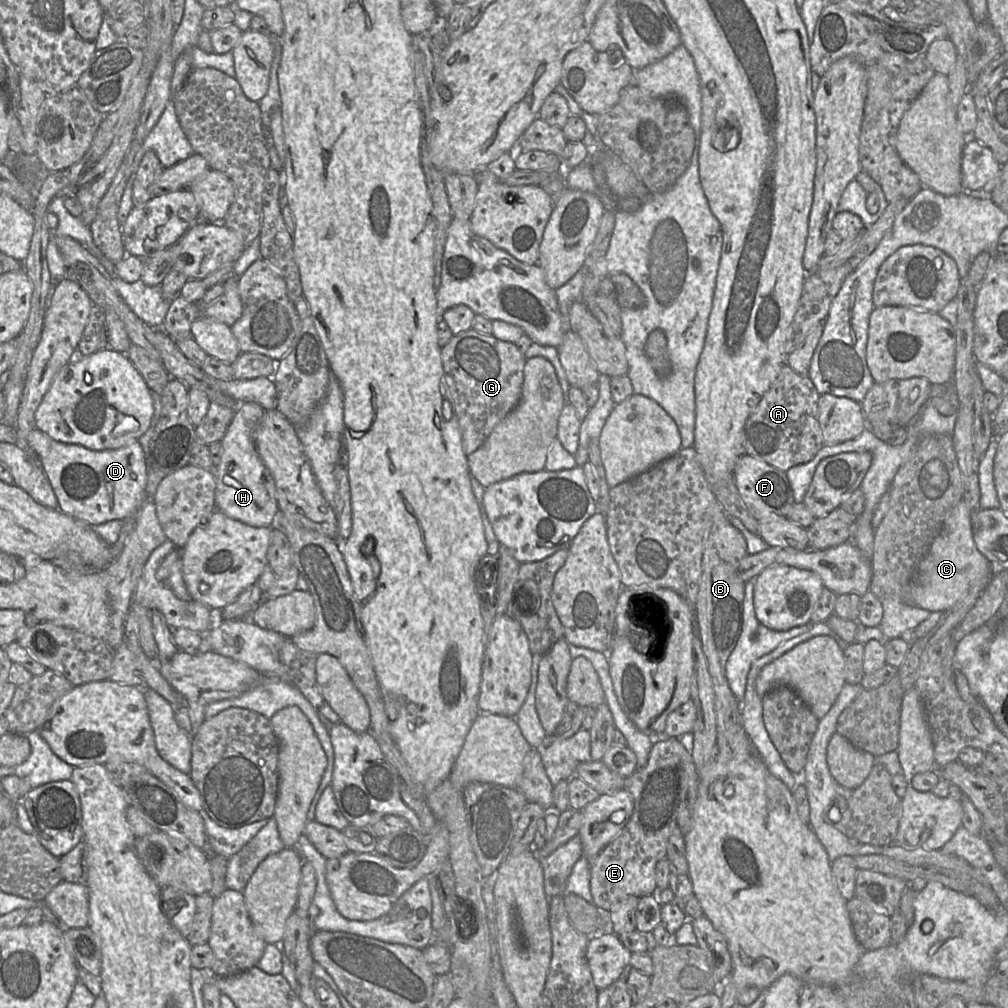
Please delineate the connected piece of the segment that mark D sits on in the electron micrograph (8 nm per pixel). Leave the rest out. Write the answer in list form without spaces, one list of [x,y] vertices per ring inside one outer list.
[[[34,428],[27,436],[29,448],[38,457],[58,502],[58,510],[89,525],[100,525],[111,520],[124,520],[141,507],[146,498],[147,460],[139,441],[117,449],[95,451],[78,444],[66,444],[52,439]]]

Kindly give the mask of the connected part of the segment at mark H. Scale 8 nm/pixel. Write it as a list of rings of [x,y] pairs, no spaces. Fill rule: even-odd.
[[[240,403],[221,440],[223,453],[220,464],[211,469],[216,477],[216,509],[228,517],[253,527],[278,527],[278,504],[272,475],[264,465],[254,443],[254,430],[265,410],[257,403]]]

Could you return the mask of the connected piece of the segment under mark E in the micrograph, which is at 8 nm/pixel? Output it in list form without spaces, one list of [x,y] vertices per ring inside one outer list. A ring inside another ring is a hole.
[[[670,737],[653,744],[645,766],[637,768],[625,778],[623,789],[632,795],[634,801],[632,816],[622,831],[590,861],[590,891],[596,907],[611,912],[629,897],[641,898],[655,891],[655,867],[658,861],[667,859],[667,842],[677,825],[676,809],[688,797],[693,796],[696,800],[698,782],[699,776],[692,754],[686,750],[678,737]]]

